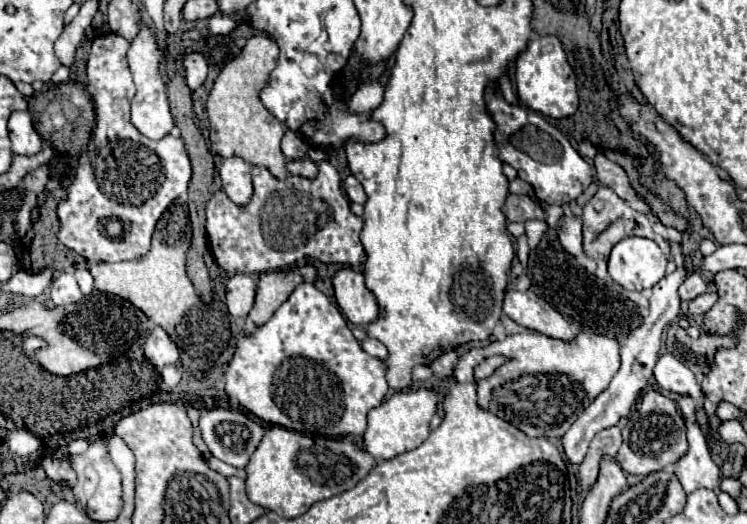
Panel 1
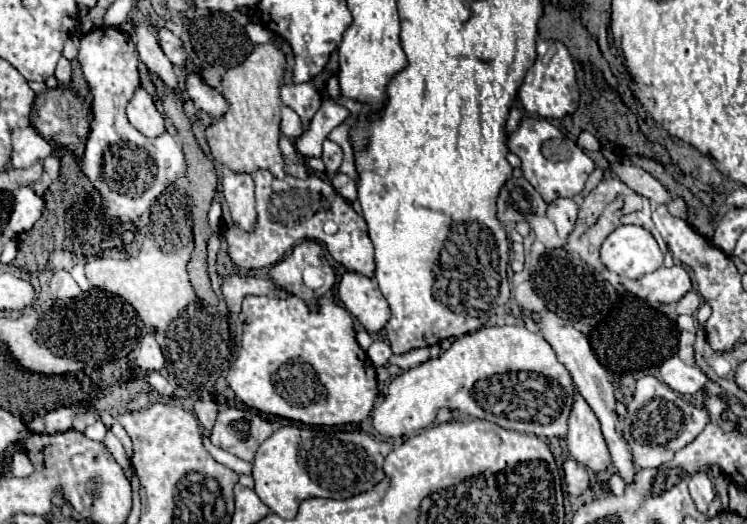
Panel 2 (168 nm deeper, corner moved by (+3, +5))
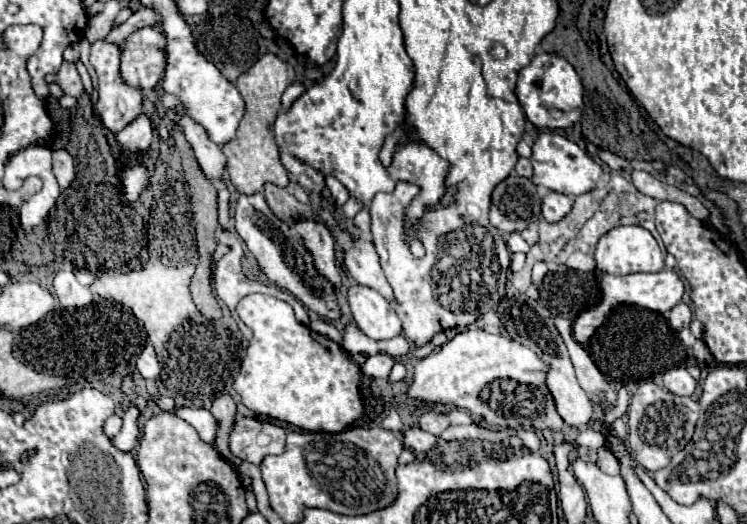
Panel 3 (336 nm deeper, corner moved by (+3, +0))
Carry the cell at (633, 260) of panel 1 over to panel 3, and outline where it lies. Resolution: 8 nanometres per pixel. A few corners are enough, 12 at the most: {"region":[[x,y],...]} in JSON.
{"region":[[638,225],[614,227],[596,245],[610,275],[664,269],[656,239]]}

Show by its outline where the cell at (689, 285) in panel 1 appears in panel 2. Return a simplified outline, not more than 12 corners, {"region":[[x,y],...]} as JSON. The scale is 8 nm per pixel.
{"region":[[680,264],[662,266],[636,282],[654,304],[678,302],[692,290]]}

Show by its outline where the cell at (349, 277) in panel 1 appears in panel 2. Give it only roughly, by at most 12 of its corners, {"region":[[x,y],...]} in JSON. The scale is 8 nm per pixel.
{"region":[[346,272],[338,296],[370,332],[390,320],[390,306],[378,284]]}

